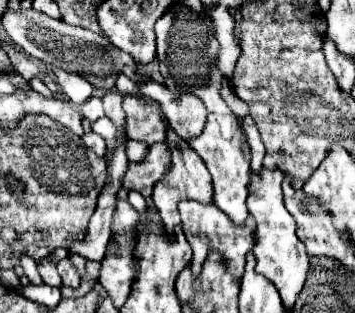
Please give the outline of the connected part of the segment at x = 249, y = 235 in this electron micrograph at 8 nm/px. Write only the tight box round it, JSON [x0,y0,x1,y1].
[179,200,255,282]

